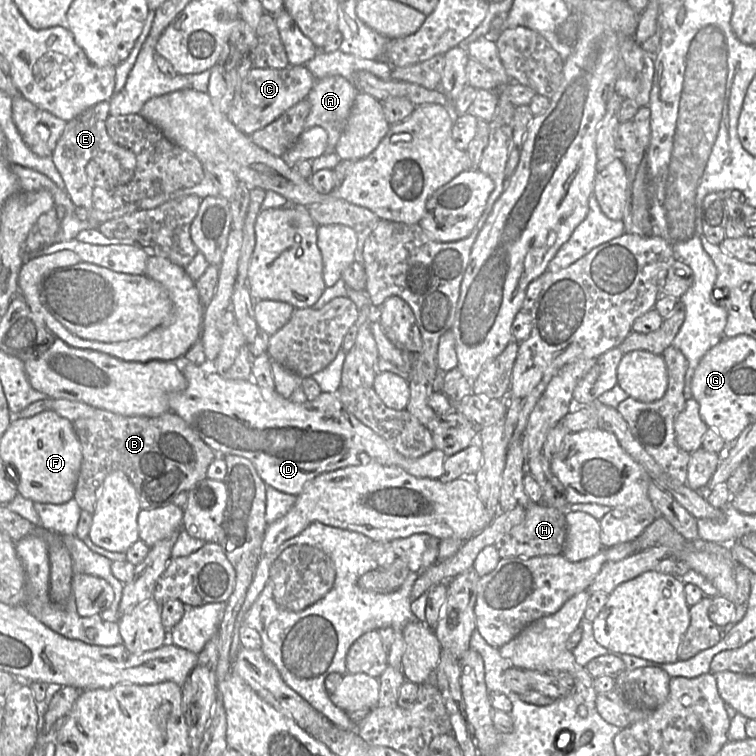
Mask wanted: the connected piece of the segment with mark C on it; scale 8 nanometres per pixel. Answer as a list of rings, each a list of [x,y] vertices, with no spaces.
[[[289,65],[285,69],[251,68],[243,79],[236,73],[235,92],[227,117],[238,130],[251,135],[272,123],[299,101],[306,99],[315,81],[304,65]]]

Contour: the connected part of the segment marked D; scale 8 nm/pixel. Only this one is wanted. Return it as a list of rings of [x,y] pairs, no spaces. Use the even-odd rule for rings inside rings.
[[[185,359],[185,365],[182,367],[182,374],[187,381],[187,387],[185,390],[172,393],[169,396],[169,407],[170,411],[179,415],[197,434],[198,436],[211,448],[217,455],[238,455],[250,460],[256,468],[256,471],[260,478],[264,481],[266,485],[275,488],[278,491],[284,492],[286,494],[298,496],[304,488],[304,485],[315,478],[316,476],[332,472],[338,469],[350,467],[350,466],[361,466],[366,465],[371,461],[376,461],[380,464],[386,466],[397,466],[405,470],[412,476],[417,478],[430,478],[430,479],[440,479],[443,473],[443,466],[446,460],[446,455],[444,452],[433,449],[431,452],[418,457],[418,458],[407,458],[402,454],[398,453],[394,448],[392,448],[381,436],[376,434],[373,430],[362,424],[354,415],[349,413],[343,403],[341,402],[338,394],[334,393],[324,393],[322,392],[315,400],[297,404],[291,401],[291,399],[286,399],[278,394],[276,391],[262,391],[258,385],[253,381],[244,380],[229,380],[222,378],[214,370],[205,368],[205,364],[201,366],[196,366],[195,364],[187,361]]]

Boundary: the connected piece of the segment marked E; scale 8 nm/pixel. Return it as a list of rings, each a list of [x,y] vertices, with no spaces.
[[[109,101],[98,102],[66,122],[51,159],[60,173],[65,191],[76,207],[93,209],[93,187],[86,175],[86,165],[94,160],[102,169],[105,179],[112,187],[128,183],[133,177],[136,167],[135,154],[112,141],[106,130],[106,120],[110,115]]]

